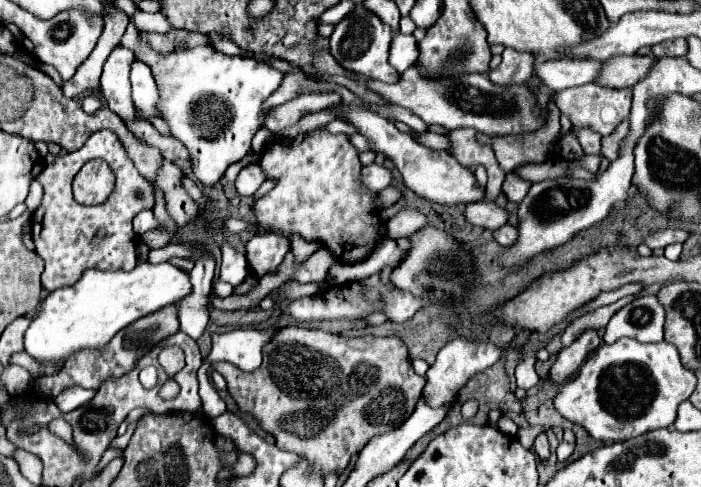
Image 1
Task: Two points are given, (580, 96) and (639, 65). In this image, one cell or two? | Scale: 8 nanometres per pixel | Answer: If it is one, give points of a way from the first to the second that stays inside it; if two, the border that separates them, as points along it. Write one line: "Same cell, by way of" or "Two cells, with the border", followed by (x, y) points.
Two cells, with the border (596, 81), (597, 83), (600, 83), (602, 86), (617, 89), (632, 89)

